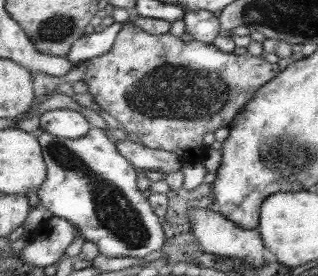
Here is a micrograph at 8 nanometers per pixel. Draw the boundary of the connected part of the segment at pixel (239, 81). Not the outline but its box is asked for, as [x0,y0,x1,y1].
[79,22,279,164]

